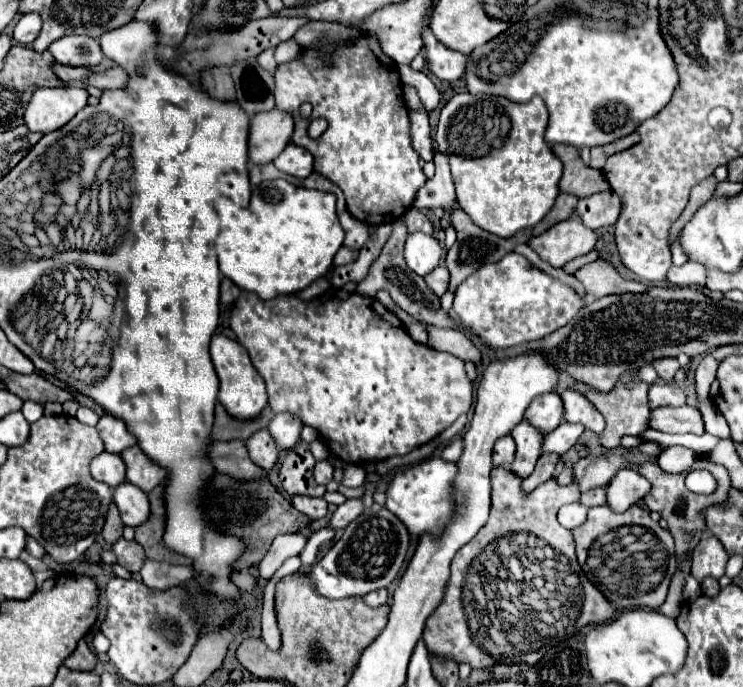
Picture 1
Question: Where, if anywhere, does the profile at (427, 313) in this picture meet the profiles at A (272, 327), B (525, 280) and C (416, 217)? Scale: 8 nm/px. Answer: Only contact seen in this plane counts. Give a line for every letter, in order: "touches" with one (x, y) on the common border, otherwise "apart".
A: touches (364, 294)
B: touches (458, 322)
C: touches (405, 224)

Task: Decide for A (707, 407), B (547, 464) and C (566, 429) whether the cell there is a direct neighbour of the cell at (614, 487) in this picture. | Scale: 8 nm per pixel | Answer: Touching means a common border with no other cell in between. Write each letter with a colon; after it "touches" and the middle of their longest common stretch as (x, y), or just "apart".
A: apart
B: apart
C: apart

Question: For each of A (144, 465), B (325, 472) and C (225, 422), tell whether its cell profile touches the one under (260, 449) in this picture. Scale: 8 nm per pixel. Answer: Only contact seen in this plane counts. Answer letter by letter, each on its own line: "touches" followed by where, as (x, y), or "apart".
A: apart
B: apart
C: touches (255, 432)

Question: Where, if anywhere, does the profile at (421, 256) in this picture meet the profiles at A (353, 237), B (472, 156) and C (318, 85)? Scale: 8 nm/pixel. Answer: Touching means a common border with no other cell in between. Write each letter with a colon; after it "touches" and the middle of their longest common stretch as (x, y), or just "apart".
A: apart
B: apart
C: apart

